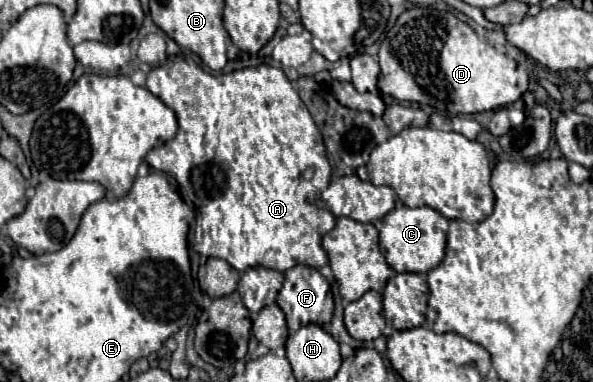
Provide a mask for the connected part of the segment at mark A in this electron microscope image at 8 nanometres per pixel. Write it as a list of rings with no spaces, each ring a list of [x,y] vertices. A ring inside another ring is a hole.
[[[173,56],[167,60],[167,64],[163,66],[157,66],[149,72],[147,76],[147,90],[153,92],[155,96],[159,96],[175,114],[177,114],[177,122],[179,122],[179,130],[177,130],[177,136],[169,142],[165,142],[163,146],[159,148],[153,148],[145,162],[155,168],[155,170],[161,170],[161,172],[169,172],[178,185],[183,188],[183,192],[193,192],[197,198],[203,200],[203,206],[201,206],[196,212],[196,230],[193,243],[193,249],[203,256],[215,256],[215,258],[223,258],[227,260],[235,270],[243,272],[245,268],[251,268],[251,266],[265,266],[265,268],[271,268],[271,270],[279,270],[279,272],[285,272],[297,264],[305,264],[305,266],[313,266],[313,268],[321,268],[329,262],[327,258],[327,252],[323,250],[321,246],[321,238],[335,228],[335,218],[329,210],[321,210],[315,200],[317,196],[321,194],[321,190],[325,190],[329,186],[329,180],[331,180],[331,166],[327,162],[327,156],[325,156],[325,144],[323,144],[323,138],[321,138],[321,132],[317,130],[309,110],[305,108],[305,104],[301,102],[299,94],[295,92],[295,88],[291,86],[291,82],[287,80],[285,72],[281,68],[273,68],[273,66],[267,66],[267,64],[261,64],[257,68],[245,68],[245,70],[239,70],[231,72],[231,74],[209,74],[205,72],[201,66],[197,66],[193,60],[185,60],[181,56]],[[311,170],[311,176],[307,176],[305,172]]]

